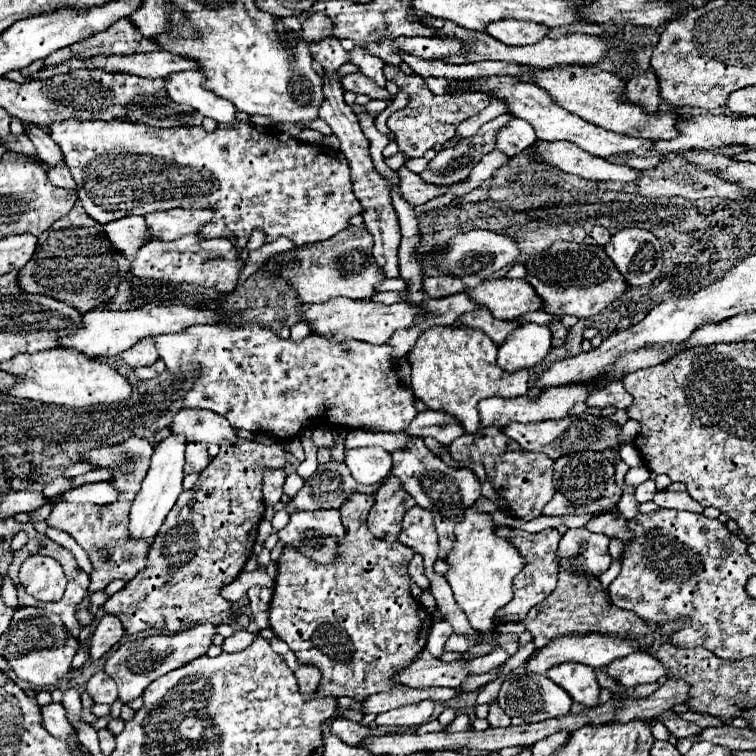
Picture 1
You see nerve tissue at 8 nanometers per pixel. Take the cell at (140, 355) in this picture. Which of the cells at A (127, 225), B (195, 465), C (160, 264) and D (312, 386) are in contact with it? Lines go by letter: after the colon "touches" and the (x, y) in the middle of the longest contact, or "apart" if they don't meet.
A: apart
B: apart
C: apart
D: touches (156, 348)

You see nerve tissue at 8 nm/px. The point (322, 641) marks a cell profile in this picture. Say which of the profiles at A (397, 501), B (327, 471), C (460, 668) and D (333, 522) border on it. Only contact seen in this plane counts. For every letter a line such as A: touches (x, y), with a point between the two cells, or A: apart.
A: touches (369, 528)
B: touches (355, 491)
C: touches (404, 667)
D: touches (335, 548)

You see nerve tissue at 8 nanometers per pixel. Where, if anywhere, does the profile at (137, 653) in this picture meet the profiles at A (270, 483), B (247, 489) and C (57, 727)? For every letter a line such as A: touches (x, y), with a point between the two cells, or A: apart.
A: apart
B: touches (189, 626)
C: apart

